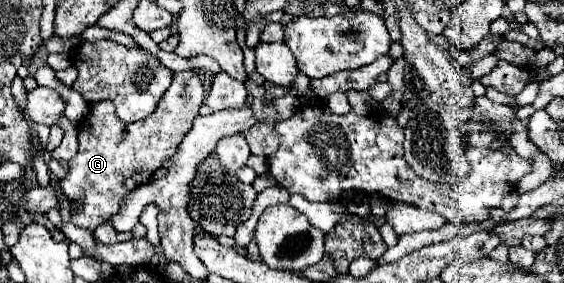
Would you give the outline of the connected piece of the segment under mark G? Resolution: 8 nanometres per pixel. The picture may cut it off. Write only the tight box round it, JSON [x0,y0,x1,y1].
[60,69,204,231]

